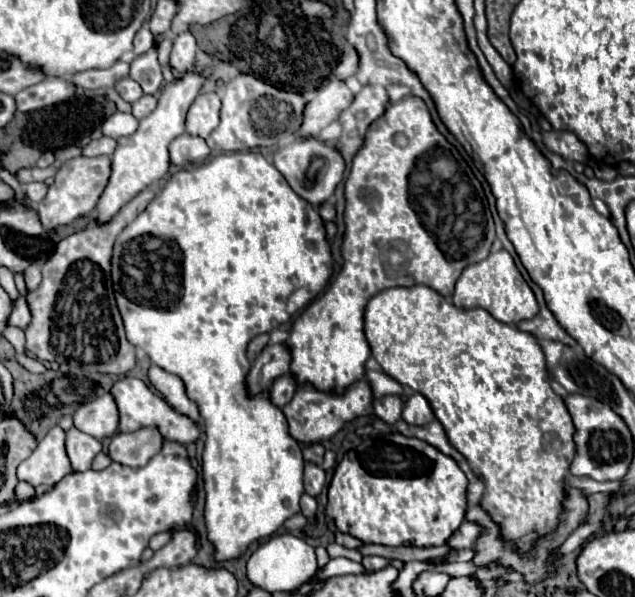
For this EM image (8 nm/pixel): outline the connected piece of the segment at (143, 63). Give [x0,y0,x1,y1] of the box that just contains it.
[129,46,163,94]

